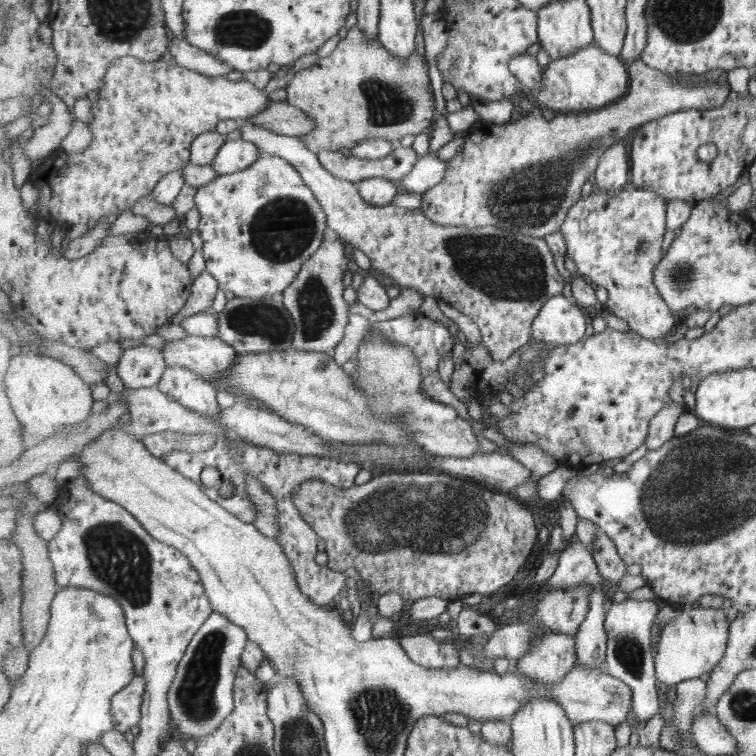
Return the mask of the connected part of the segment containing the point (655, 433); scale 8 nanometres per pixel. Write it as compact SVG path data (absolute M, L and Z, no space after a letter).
M677 403L669 404L650 422L650 431L646 437L649 450L659 450L674 437L678 418L688 410Z

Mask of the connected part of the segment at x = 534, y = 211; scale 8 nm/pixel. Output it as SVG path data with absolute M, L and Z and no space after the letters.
M639 58L635 64L631 64L631 66L628 66L627 68L631 79L630 91L620 101L617 101L604 109L577 114L556 113L553 119L545 120L545 116L541 115L539 107L537 107L533 112L531 112L531 114L519 117L517 120L512 118L509 122L502 125L489 123L483 120L472 125L469 129L469 133L463 147L460 148L457 154L453 156L450 161L447 161L447 173L445 173L443 183L437 185L437 187L433 187L431 190L422 195L421 211L428 215L429 218L432 218L436 223L440 223L446 227L458 227L463 226L464 224L467 227L475 228L496 226L497 228L502 228L506 231L511 231L512 233L526 234L535 238L544 238L548 234L559 231L561 224L563 224L563 220L568 217L568 211L576 204L576 202L579 202L581 192L583 192L583 184L588 182L587 178L589 178L591 174L596 174L604 152L616 144L617 141L620 141L623 137L627 137L628 134L631 136L635 130L644 124L653 122L669 114L674 114L688 109L713 109L715 107L721 107L725 102L728 102L729 97L732 94L732 89L727 84L727 80L724 79L724 75L721 80L716 81L716 84L697 85L697 83L694 83L692 86L685 86L682 82L678 82L675 78L673 78L672 74L667 74L649 67L645 64L645 62L643 62L642 58Z

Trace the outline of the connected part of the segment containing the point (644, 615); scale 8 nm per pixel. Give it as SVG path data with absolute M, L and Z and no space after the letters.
M627 598L620 603L612 603L607 611L605 628L608 636L608 650L606 669L607 672L615 678L620 678L623 682L632 686L634 692L634 703L632 712L641 723L653 718L661 709L659 701L660 690L657 689L658 678L656 677L656 656L653 655L652 628L655 626L655 620L660 613L660 608L652 600L637 600Z

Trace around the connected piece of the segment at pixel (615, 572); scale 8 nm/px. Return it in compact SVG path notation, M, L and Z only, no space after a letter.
M597 528L595 547L593 547L592 553L598 564L599 573L607 582L618 584L625 578L628 564L621 559L615 543L601 528Z

